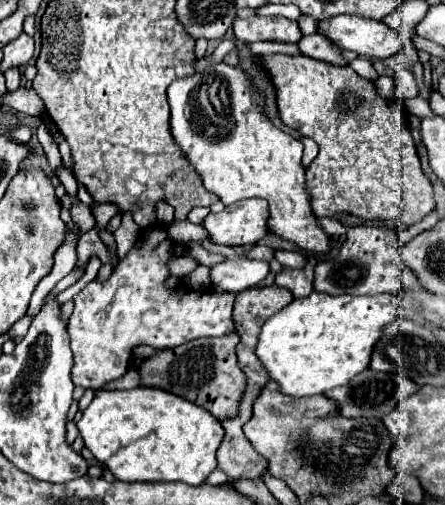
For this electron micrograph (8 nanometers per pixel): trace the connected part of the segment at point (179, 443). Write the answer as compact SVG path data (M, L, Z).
M136 387L128 391L96 393L78 421L84 445L102 461L118 481L182 481L202 485L216 467L216 449L222 443L224 427L206 409L158 387Z

